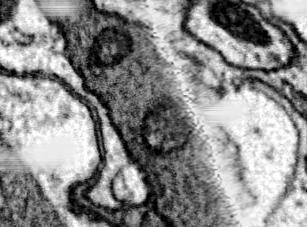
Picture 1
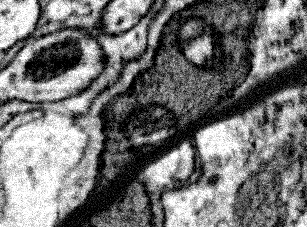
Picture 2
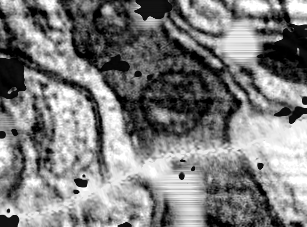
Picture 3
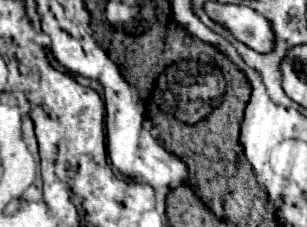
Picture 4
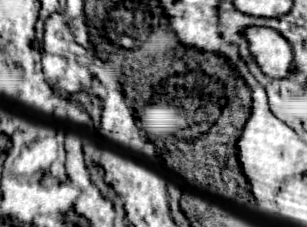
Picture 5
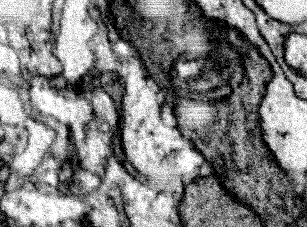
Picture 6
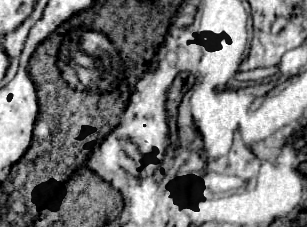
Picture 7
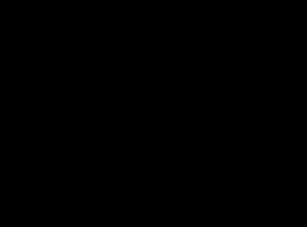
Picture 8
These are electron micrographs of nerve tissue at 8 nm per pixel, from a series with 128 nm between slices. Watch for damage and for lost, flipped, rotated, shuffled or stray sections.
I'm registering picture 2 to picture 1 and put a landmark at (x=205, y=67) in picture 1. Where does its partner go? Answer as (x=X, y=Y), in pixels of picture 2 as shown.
(x=113, y=96)

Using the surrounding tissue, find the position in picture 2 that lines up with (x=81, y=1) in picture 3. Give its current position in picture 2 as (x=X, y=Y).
(x=227, y=8)

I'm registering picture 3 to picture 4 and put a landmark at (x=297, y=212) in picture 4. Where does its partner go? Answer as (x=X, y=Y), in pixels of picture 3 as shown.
(x=303, y=209)

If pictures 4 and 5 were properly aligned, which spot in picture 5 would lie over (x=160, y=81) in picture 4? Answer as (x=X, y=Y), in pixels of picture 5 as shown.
(x=149, y=102)

